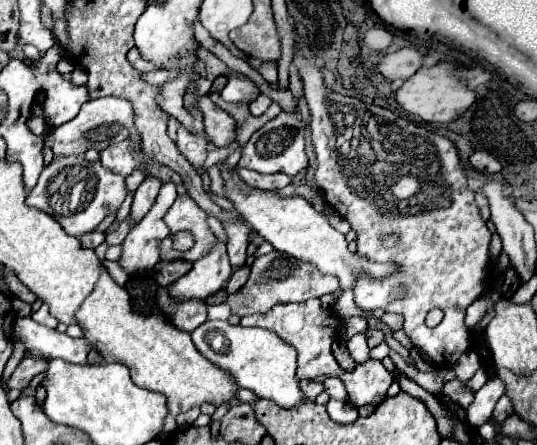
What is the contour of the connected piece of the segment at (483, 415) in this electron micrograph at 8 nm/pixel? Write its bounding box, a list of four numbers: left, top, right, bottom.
[465,377,505,429]

